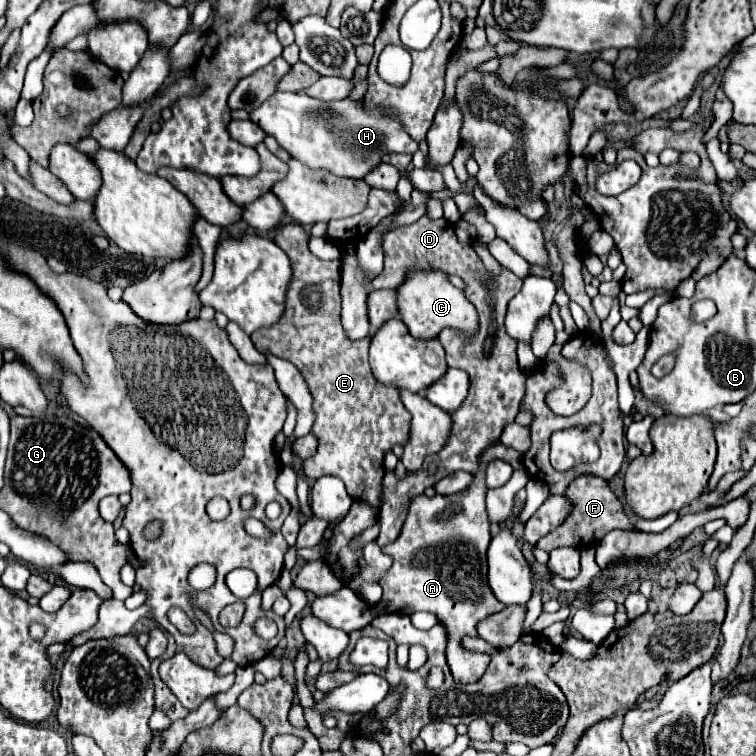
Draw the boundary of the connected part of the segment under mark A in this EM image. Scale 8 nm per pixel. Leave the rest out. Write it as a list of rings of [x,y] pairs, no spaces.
[[[500,441],[480,455],[480,467],[472,475],[472,485],[454,495],[418,495],[412,499],[402,533],[382,551],[394,557],[394,565],[378,581],[384,589],[384,613],[412,615],[416,611],[434,613],[448,629],[446,657],[456,683],[472,683],[484,675],[490,657],[478,651],[466,651],[460,641],[464,635],[478,635],[476,623],[504,609],[496,601],[486,581],[486,549],[490,545],[490,521],[486,517],[486,465],[494,459],[508,462],[520,469],[520,453]]]

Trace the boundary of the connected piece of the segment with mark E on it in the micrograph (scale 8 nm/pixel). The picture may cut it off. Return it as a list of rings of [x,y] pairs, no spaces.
[[[288,223],[276,229],[276,245],[290,257],[294,277],[288,289],[288,301],[284,317],[270,329],[260,329],[252,335],[252,343],[260,353],[272,353],[274,357],[286,359],[298,367],[302,373],[310,395],[314,399],[312,409],[316,413],[312,433],[318,439],[318,451],[314,461],[304,461],[304,475],[308,479],[318,479],[324,475],[340,477],[346,483],[346,489],[354,501],[364,501],[372,507],[382,505],[382,477],[384,477],[384,455],[392,451],[394,445],[406,445],[410,435],[410,413],[400,401],[396,389],[380,385],[368,365],[368,347],[370,337],[352,341],[346,337],[340,323],[340,261],[322,261],[308,251],[308,233],[296,225]]]

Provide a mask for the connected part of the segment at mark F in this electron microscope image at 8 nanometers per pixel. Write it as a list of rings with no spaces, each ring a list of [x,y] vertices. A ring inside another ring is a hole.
[[[578,477],[576,481],[572,481],[572,485],[566,491],[566,497],[574,501],[574,511],[570,513],[568,521],[564,521],[564,525],[560,525],[560,529],[548,533],[548,537],[542,537],[536,547],[544,549],[544,551],[552,551],[558,547],[576,547],[576,549],[584,549],[590,545],[600,543],[600,539],[614,531],[614,529],[630,529],[630,519],[626,517],[622,503],[618,501],[618,497],[612,493],[612,489],[608,487],[608,483],[600,477]]]

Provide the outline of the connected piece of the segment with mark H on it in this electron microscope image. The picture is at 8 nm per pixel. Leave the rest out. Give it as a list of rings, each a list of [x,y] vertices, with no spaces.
[[[276,91],[260,109],[250,113],[250,119],[260,125],[268,135],[272,135],[292,157],[300,159],[312,169],[324,169],[338,177],[350,177],[350,179],[364,179],[374,167],[382,163],[382,157],[388,153],[414,154],[418,151],[418,143],[404,131],[404,127],[398,121],[396,113],[390,113],[384,105],[374,105],[372,109],[366,109],[364,101],[356,99],[340,99],[340,101],[318,101],[304,93],[282,93]]]

